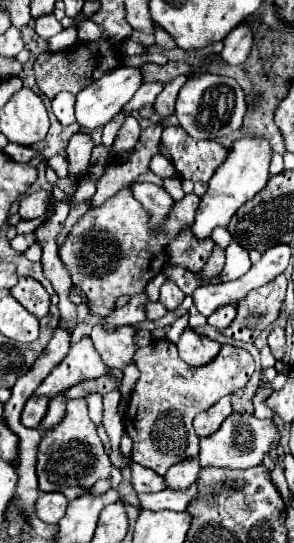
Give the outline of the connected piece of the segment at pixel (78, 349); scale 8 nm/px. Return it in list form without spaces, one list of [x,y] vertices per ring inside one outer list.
[[[84,337],[82,341],[78,341],[70,347],[64,361],[58,365],[58,369],[54,369],[54,373],[50,373],[42,381],[42,385],[36,389],[34,395],[54,399],[56,395],[64,393],[66,389],[70,389],[82,381],[102,377],[104,373],[106,373],[104,361],[98,357],[98,353],[94,353],[94,345],[92,345],[90,337]]]

